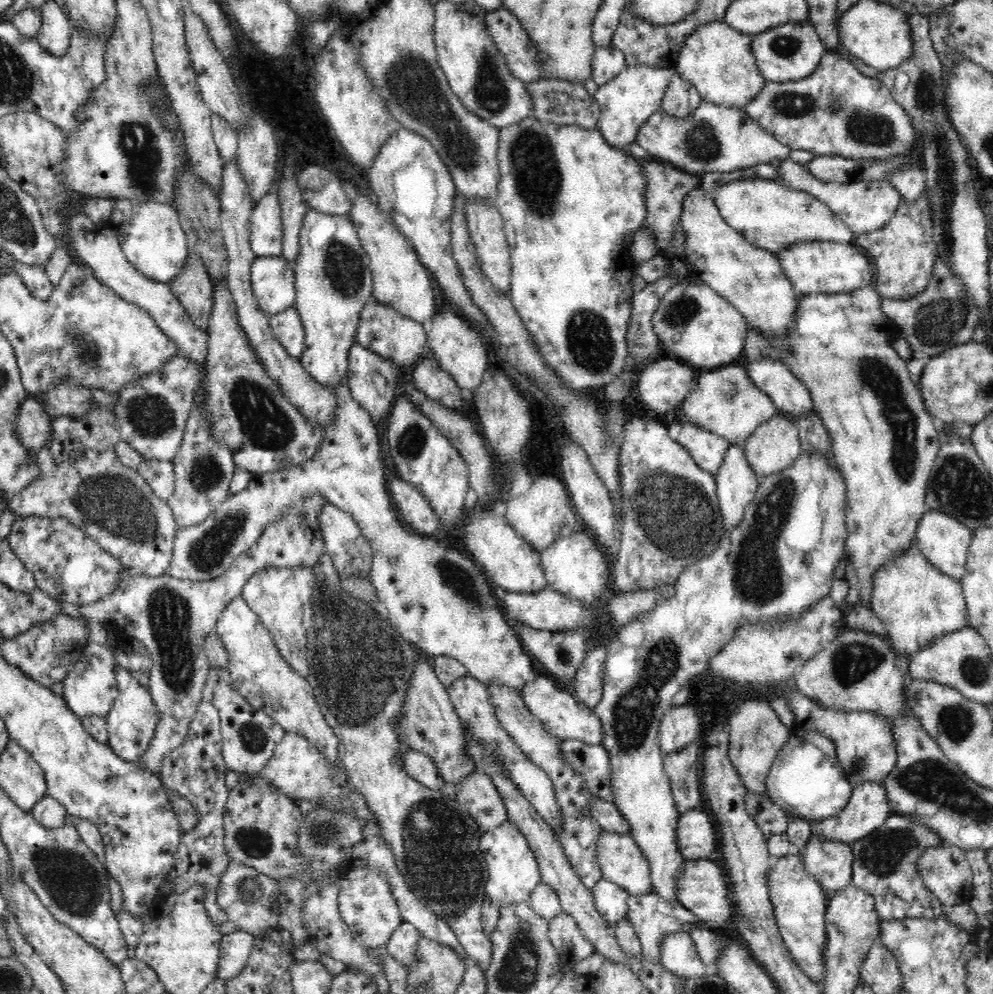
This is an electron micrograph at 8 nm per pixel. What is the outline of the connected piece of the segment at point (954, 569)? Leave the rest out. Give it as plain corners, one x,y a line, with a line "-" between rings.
927,510
919,520
915,544
920,552
937,570
952,579
961,580
966,573
969,546
972,542
971,528
964,526
956,517
948,516
940,511

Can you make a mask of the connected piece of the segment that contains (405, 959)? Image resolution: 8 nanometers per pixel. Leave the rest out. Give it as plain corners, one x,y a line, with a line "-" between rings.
403,922
400,927
396,928
394,934
387,943
388,953
404,967
407,971
410,970
412,964
416,964
416,948
422,940
420,931
412,924

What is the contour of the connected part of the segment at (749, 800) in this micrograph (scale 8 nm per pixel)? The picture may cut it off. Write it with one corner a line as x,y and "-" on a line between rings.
746,790
746,811
758,823
758,827
762,829
766,840
772,834
787,832
788,824
790,824
790,815
775,802
772,802
767,792
757,794
757,792

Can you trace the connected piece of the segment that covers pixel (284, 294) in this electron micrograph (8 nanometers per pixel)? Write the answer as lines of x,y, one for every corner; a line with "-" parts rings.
256,257
250,269
252,294
268,316
284,312
296,300
295,269
280,257

